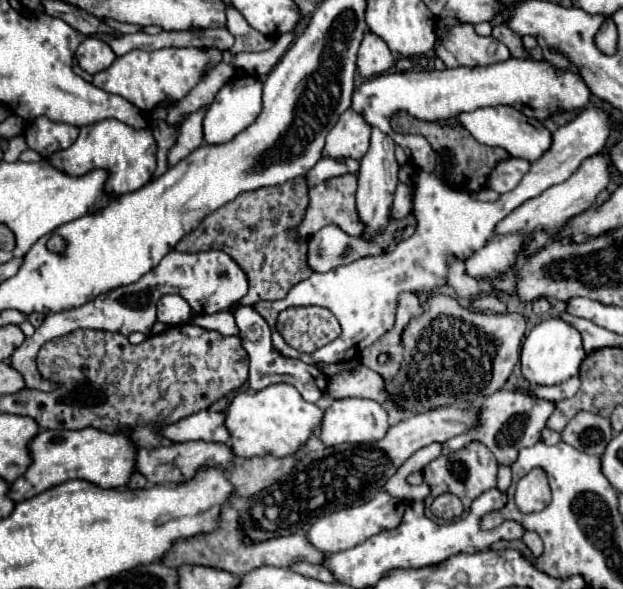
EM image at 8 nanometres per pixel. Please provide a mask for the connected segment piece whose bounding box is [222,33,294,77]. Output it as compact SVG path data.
M294 33L282 35L282 37L276 39L276 43L270 49L257 53L236 53L236 55L232 55L230 51L224 51L222 53L222 61L230 63L234 67L242 67L250 75L258 73L258 77L262 77L262 75L266 75L280 61L280 57L290 47L292 39L294 39Z

